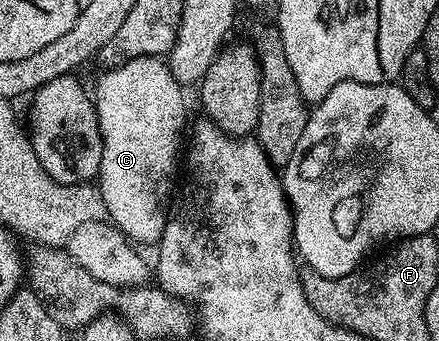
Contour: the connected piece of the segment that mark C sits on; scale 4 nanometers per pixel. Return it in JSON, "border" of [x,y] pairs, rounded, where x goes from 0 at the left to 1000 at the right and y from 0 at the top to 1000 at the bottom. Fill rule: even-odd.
{"border":[[[328,161],[326,167],[308,167],[305,173],[292,173],[287,185],[276,185],[267,196],[251,196],[246,202],[232,205],[232,220],[221,232],[221,279],[216,267],[216,299],[221,308],[221,352],[226,355],[226,381],[230,384],[230,411],[235,413],[235,460],[230,463],[230,507],[226,516],[226,557],[230,575],[235,578],[235,589],[239,592],[239,625],[246,642],[246,651],[255,654],[257,663],[269,666],[269,672],[285,686],[285,698],[301,707],[305,716],[323,718],[321,713],[342,713],[342,718],[355,718],[367,707],[367,686],[371,683],[371,672],[376,669],[376,648],[380,639],[380,622],[390,607],[390,584],[385,595],[385,569],[396,569],[399,560],[399,537],[394,548],[394,510],[405,510],[408,501],[408,455],[403,466],[403,440],[412,431],[412,381],[421,372],[421,279],[417,270],[415,246],[403,243],[399,238],[399,226],[385,211],[383,182],[374,170],[360,167],[355,161]]]}

